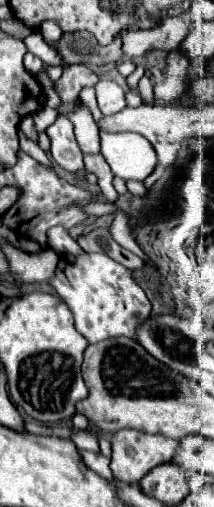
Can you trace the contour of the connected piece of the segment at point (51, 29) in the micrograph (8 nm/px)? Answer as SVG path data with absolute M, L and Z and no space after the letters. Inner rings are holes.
M46 20L42 24L42 26L45 26L45 41L52 48L52 50L58 50L56 46L52 46L50 42L56 42L58 44L58 40L61 38L63 32L54 24L53 20ZM56 38L56 40L54 40Z

